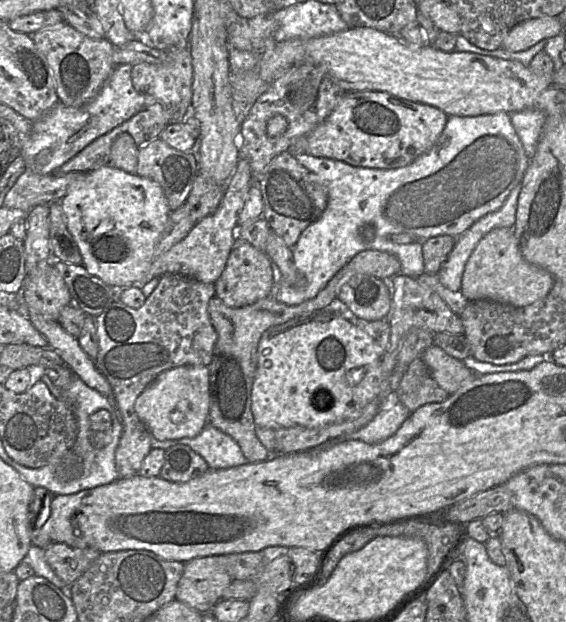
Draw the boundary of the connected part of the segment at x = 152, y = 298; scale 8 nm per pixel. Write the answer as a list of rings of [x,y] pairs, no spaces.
[[[164,273],[140,308],[114,301],[94,317],[99,351],[94,361],[112,387],[112,398],[121,416],[122,434],[115,453],[119,478],[138,474],[151,451],[151,433],[135,412],[138,396],[162,372],[185,365],[209,366],[217,332],[211,324],[208,303],[215,296],[215,285],[193,277]]]

